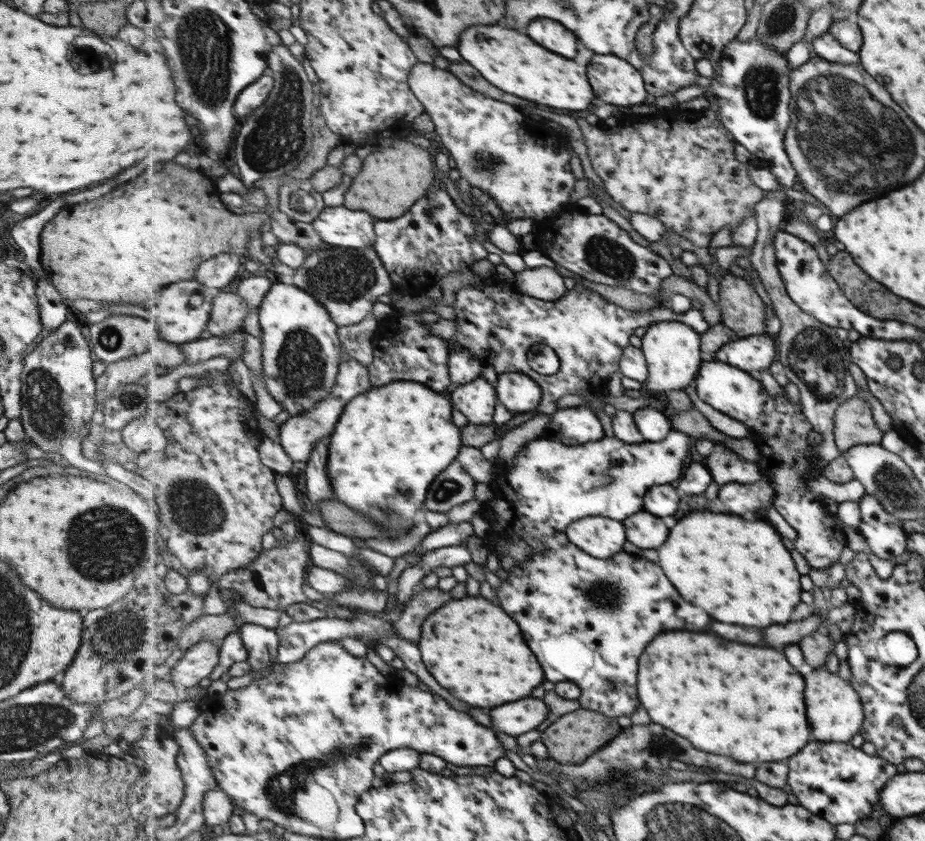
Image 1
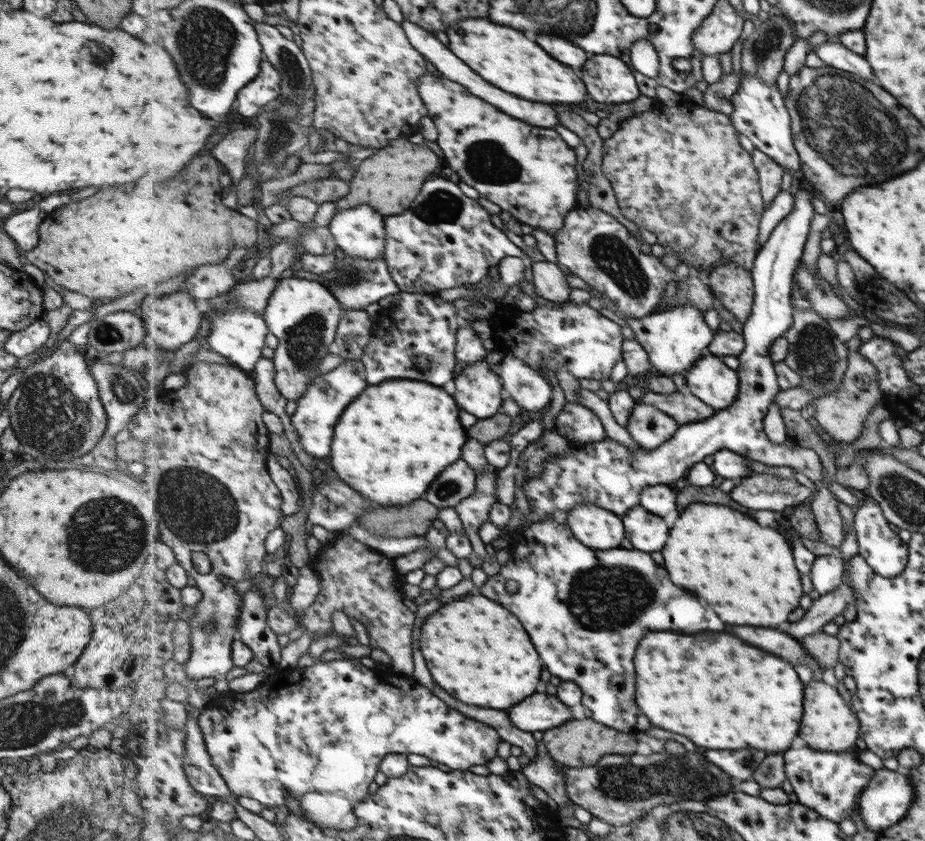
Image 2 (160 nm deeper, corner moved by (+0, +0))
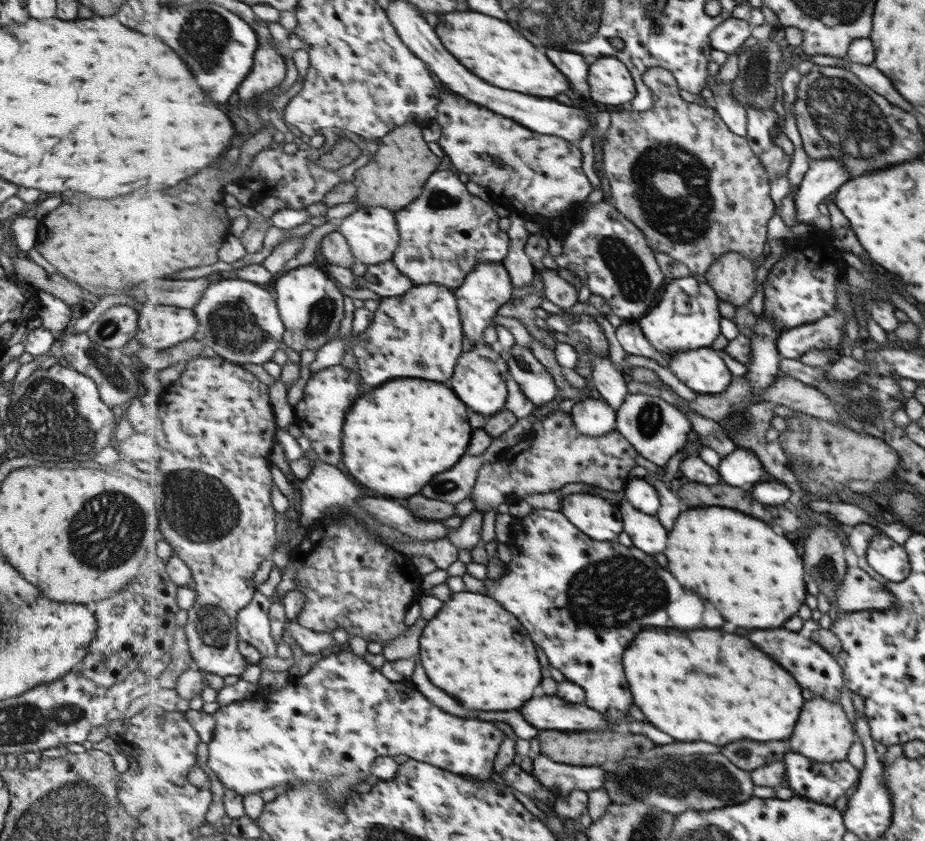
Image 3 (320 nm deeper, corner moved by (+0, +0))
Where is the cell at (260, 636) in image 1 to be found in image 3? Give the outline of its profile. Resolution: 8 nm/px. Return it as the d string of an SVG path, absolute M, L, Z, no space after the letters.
M256 591L254 600L238 614L238 637L250 642L266 656L277 654L277 645L271 636L271 598Z

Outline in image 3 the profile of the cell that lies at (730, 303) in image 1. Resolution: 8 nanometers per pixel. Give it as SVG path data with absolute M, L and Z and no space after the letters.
M742 252L720 256L704 274L724 303L748 306L755 294L755 265Z

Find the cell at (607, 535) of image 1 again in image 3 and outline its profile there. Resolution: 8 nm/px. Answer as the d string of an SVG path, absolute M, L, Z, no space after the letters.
M571 493L560 502L561 510L583 534L587 534L597 542L619 542L619 536L621 536L621 532L624 532L624 516L619 504L611 504L609 499L593 493Z

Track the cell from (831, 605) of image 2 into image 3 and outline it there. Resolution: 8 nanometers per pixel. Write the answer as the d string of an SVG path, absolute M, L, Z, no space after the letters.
M845 566L845 576L835 591L835 607L838 612L865 609L889 610L895 605L895 598L887 589L867 573Z

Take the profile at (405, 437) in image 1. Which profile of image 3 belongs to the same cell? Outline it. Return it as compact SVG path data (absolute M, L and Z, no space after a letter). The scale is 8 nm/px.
M403 378L387 382L357 400L345 422L343 462L349 472L373 492L409 498L439 472L455 466L473 436L469 408L443 382Z

